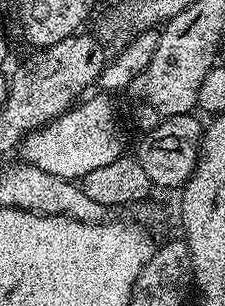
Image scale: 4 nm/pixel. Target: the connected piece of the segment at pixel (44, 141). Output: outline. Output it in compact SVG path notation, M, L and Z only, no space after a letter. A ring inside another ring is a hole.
M89 95L81 99L67 112L63 112L61 116L54 118L37 132L31 132L22 145L23 159L38 170L46 170L46 174L54 174L63 180L80 182L86 174L102 170L102 166L107 166L125 155L124 132L120 129L116 108L108 101L111 99L107 95L99 95Z

